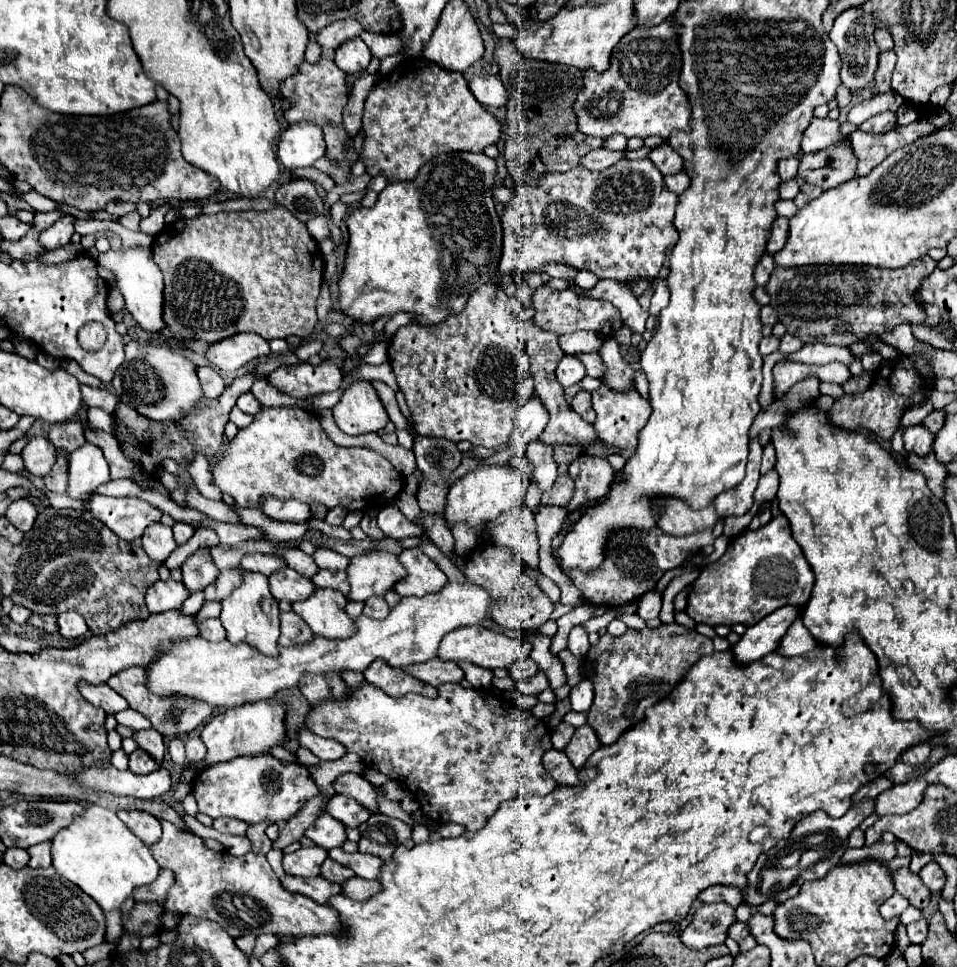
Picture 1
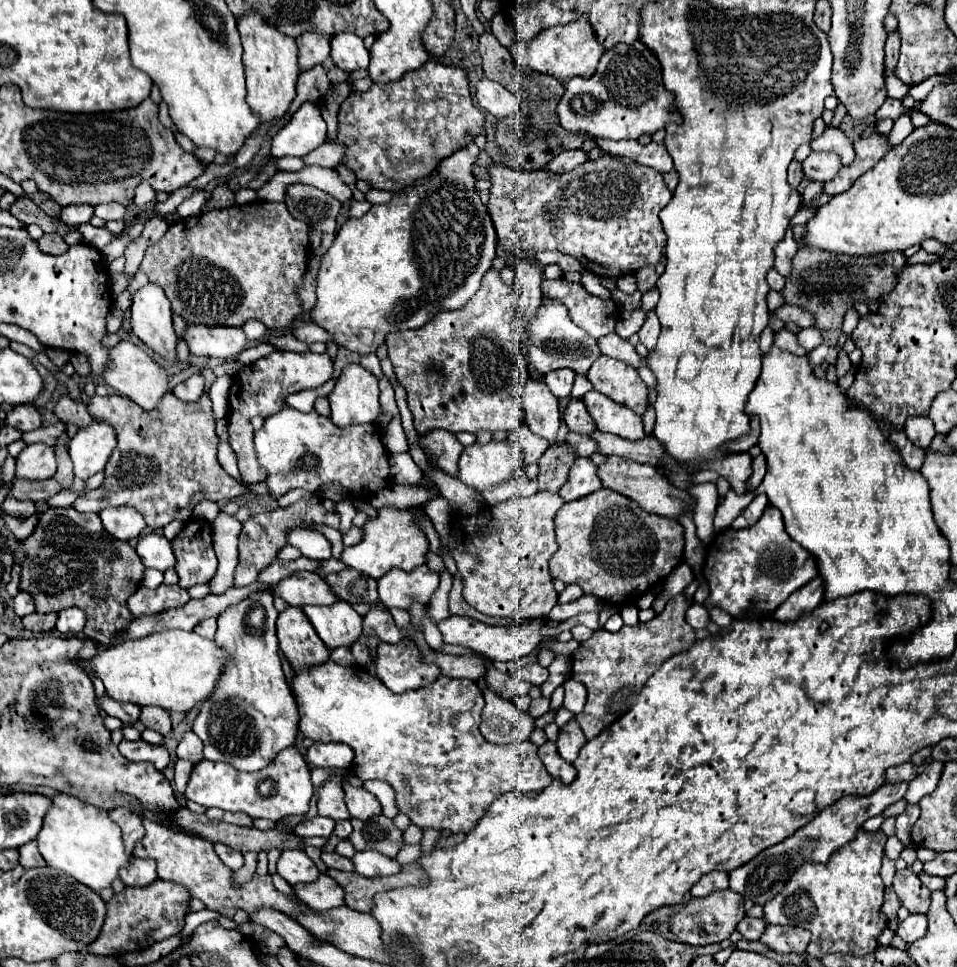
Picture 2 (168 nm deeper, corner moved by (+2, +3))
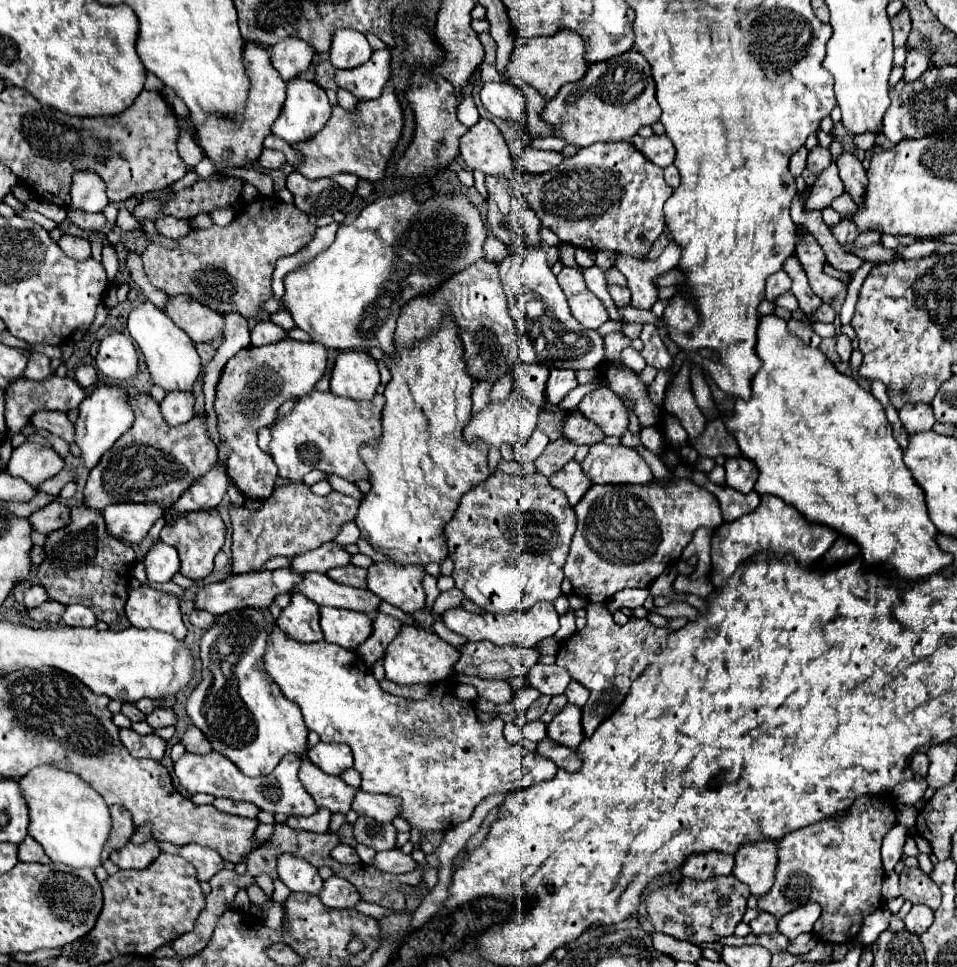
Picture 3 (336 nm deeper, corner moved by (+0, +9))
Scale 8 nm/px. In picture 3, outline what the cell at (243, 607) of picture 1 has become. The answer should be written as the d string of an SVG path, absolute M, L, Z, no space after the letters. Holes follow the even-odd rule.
M255 608L233 610L217 616L215 624L201 638L201 682L195 686L187 700L187 714L193 724L207 736L213 744L213 750L227 756L245 776L261 776L273 772L273 768L287 754L305 754L307 752L307 726L297 704L289 702L279 686L267 676L263 668L263 652L267 644L267 618Z

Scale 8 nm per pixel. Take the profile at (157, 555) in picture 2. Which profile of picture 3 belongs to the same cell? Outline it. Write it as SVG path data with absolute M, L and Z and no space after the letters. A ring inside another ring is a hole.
M157 542L145 556L145 568L151 582L169 582L179 572L179 556L173 546Z

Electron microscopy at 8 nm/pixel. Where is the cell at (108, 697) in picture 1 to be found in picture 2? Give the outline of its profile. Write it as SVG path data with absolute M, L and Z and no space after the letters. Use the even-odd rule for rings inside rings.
M109 694L97 698L97 704L99 704L101 710L105 710L109 716L115 716L115 718L119 718L119 720L125 722L125 724L133 724L133 722L139 718L139 712L141 712L139 706L135 706L135 704L131 704L131 702L127 702L127 704L115 702Z

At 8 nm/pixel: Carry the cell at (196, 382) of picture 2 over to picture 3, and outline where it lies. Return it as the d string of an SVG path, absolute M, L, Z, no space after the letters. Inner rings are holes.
M171 392L163 398L159 404L163 420L167 420L169 426L181 426L193 418L193 394L187 392Z

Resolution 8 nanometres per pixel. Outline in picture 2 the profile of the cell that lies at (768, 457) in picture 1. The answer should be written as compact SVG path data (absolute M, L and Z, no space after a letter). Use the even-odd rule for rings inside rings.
M761 454L761 456L757 456L757 458L753 460L753 476L751 476L751 480L749 480L749 490L755 490L755 488L761 484L765 472L767 472L767 460L765 460L763 454Z

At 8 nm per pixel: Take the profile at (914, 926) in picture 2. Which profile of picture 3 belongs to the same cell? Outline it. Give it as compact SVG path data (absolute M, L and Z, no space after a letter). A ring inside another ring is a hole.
M913 906L903 922L909 932L921 936L933 924L933 910L929 906Z

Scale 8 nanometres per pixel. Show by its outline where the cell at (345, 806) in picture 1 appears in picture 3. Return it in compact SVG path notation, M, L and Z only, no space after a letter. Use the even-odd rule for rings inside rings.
M307 758L301 760L299 780L301 780L303 788L313 796L317 806L329 808L331 812L347 814L351 810L351 802L353 802L355 794L359 792L359 788L345 784L339 776L329 776L325 772L321 772Z

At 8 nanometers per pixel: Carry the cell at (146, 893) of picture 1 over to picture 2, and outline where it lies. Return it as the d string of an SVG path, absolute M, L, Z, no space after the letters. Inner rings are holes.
M137 860L129 868L121 868L119 870L119 878L123 880L125 886L149 886L151 882L155 882L157 876L157 862L155 860Z

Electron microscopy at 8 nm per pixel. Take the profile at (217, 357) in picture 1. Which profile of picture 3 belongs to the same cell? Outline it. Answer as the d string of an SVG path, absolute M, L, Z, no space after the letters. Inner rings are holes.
M169 296L163 312L175 322L175 326L187 332L195 344L213 342L223 334L221 314L201 306L201 302L195 302L189 296Z

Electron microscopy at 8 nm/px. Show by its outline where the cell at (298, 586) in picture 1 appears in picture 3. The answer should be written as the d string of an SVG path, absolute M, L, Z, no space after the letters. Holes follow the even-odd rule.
M317 572L303 574L303 580L295 590L303 592L319 606L347 608L347 610L355 610L363 614L379 612L379 604L381 604L381 598L373 594L371 590L343 586L333 582L327 574L317 574Z

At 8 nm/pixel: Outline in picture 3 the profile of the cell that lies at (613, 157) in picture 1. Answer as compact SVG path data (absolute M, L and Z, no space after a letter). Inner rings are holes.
M533 146L523 148L523 154L521 154L521 166L529 174L543 174L543 172L555 168L561 160L563 160L563 156L559 152L545 152L545 150L537 150Z

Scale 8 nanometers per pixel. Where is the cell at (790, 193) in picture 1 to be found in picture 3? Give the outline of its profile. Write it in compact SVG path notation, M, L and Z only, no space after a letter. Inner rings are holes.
M805 146L799 148L799 150L791 156L789 168L791 168L791 174L793 174L793 176L801 176L801 172L805 170L805 158L807 158L807 148L805 148Z

